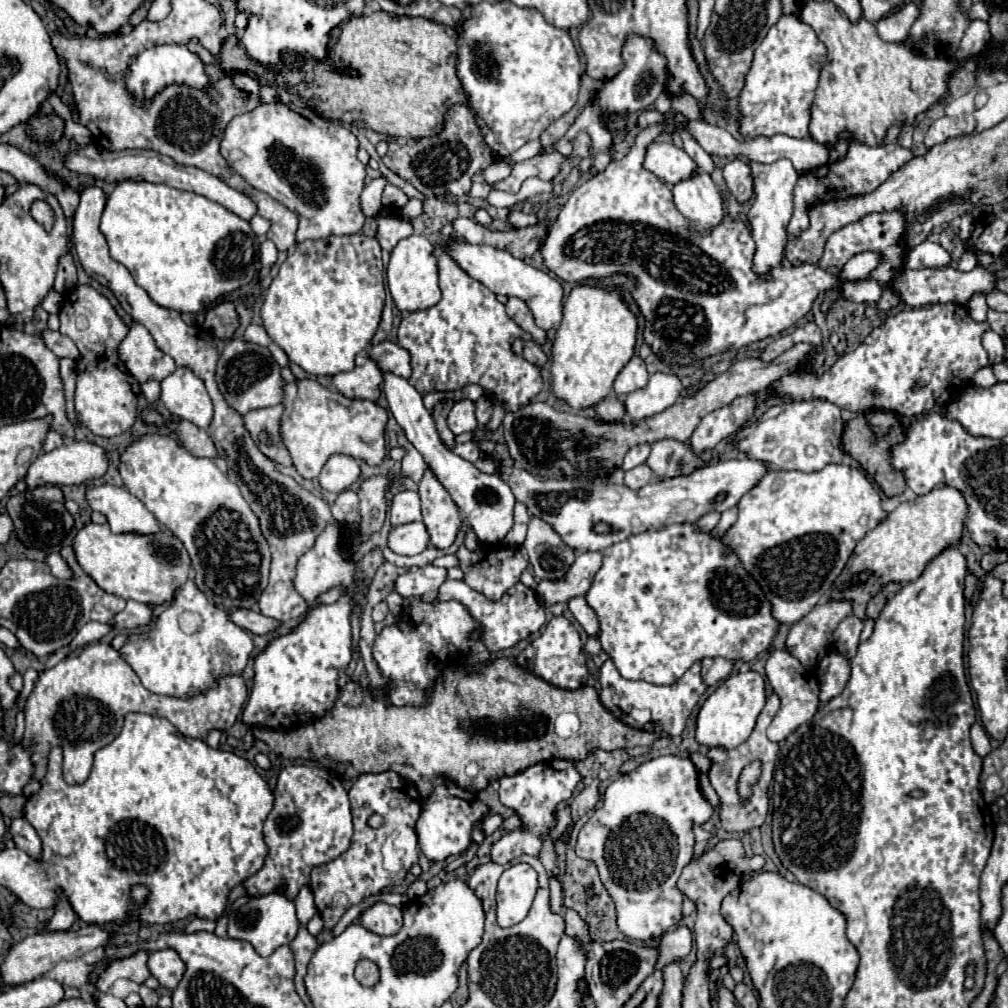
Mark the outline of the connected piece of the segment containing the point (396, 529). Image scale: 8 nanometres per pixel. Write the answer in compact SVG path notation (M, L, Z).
M409 522L393 526L387 536L387 544L395 554L413 556L425 550L425 546L429 544L429 534L423 522Z

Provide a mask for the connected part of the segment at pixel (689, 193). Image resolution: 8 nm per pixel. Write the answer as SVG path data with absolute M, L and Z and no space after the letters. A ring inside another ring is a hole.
M697 170L691 178L677 182L673 186L673 200L677 210L687 216L699 232L707 232L717 226L725 216L719 188L703 170Z

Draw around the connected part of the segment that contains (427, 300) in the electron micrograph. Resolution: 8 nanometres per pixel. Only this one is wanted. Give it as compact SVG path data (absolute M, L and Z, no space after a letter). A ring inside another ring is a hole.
M419 234L403 238L391 252L391 262L387 266L387 284L401 312L417 312L417 310L435 306L441 298L435 246L425 236L419 236Z

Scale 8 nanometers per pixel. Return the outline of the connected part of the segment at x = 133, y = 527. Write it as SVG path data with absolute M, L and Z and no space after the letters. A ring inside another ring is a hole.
M95 486L87 490L87 502L93 510L105 514L115 534L159 534L161 526L143 502L119 486Z

